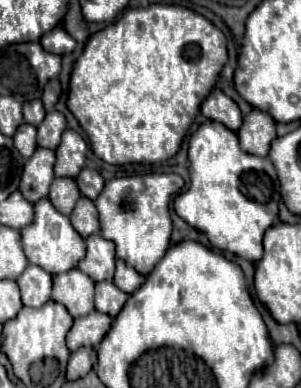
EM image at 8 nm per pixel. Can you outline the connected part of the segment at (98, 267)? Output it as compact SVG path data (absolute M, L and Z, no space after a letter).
M90 235L86 239L86 257L78 263L78 269L92 281L112 281L114 277L114 243L102 235Z

